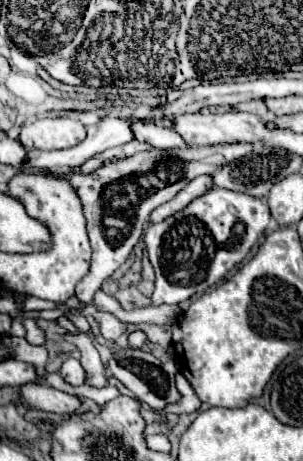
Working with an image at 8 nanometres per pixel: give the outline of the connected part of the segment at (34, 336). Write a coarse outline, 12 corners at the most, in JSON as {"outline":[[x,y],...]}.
{"outline":[[23,318],[29,344],[43,344],[43,330],[31,318]]}

